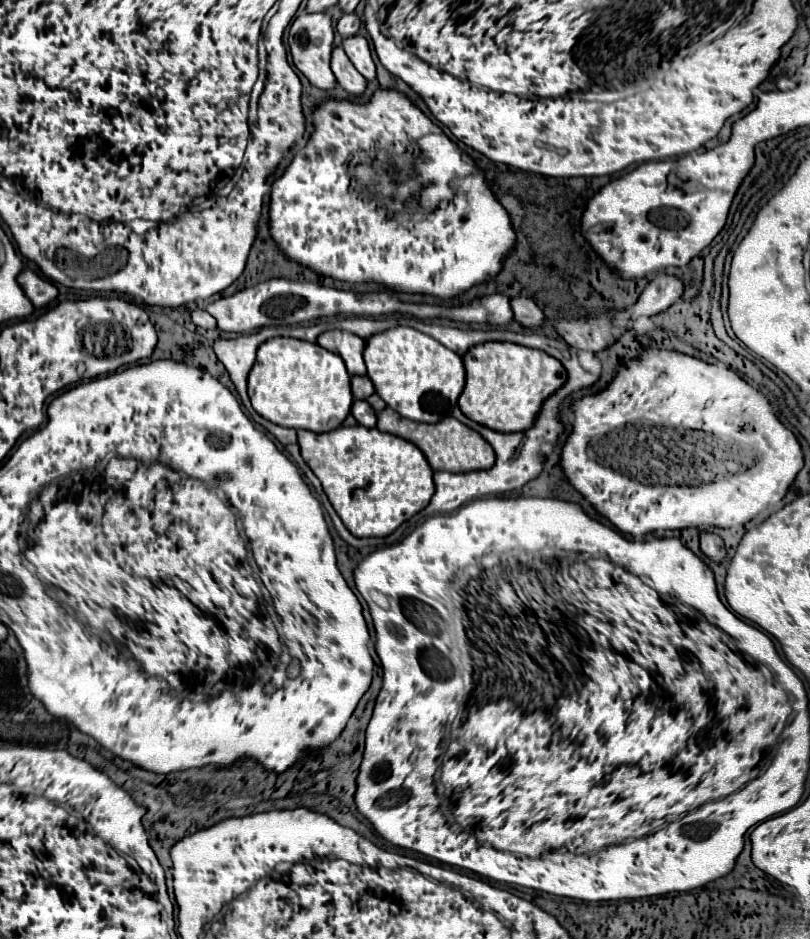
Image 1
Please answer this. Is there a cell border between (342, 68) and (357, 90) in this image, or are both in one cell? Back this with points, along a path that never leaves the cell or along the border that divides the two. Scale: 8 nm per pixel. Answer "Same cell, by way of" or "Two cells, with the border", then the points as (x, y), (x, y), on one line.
Same cell, by way of (345, 81)

